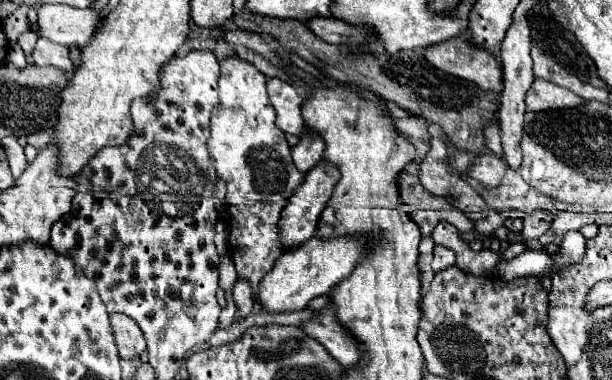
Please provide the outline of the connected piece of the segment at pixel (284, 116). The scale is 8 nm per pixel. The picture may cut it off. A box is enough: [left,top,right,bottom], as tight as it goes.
[268,78,304,136]

